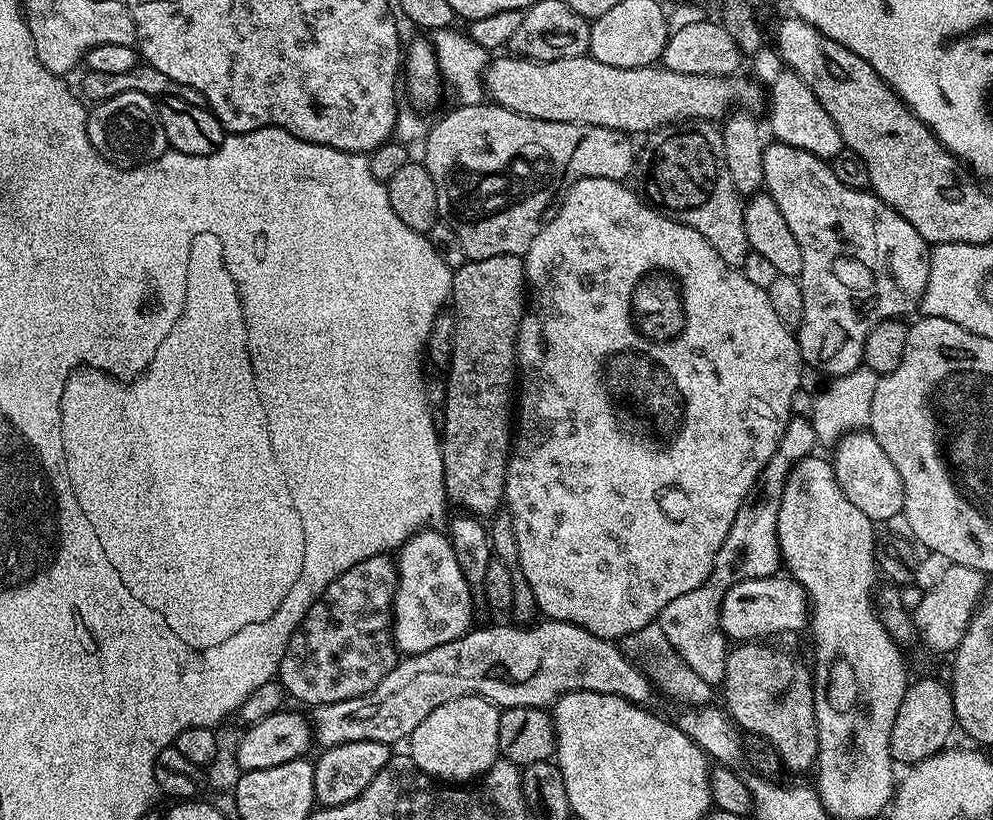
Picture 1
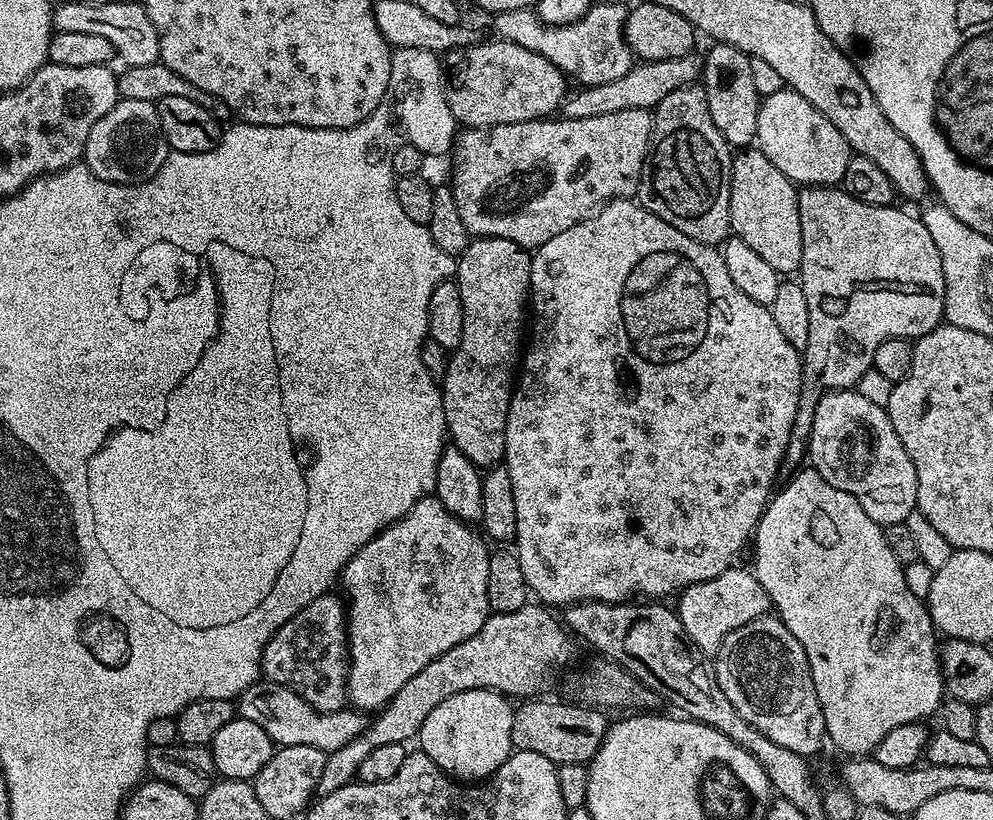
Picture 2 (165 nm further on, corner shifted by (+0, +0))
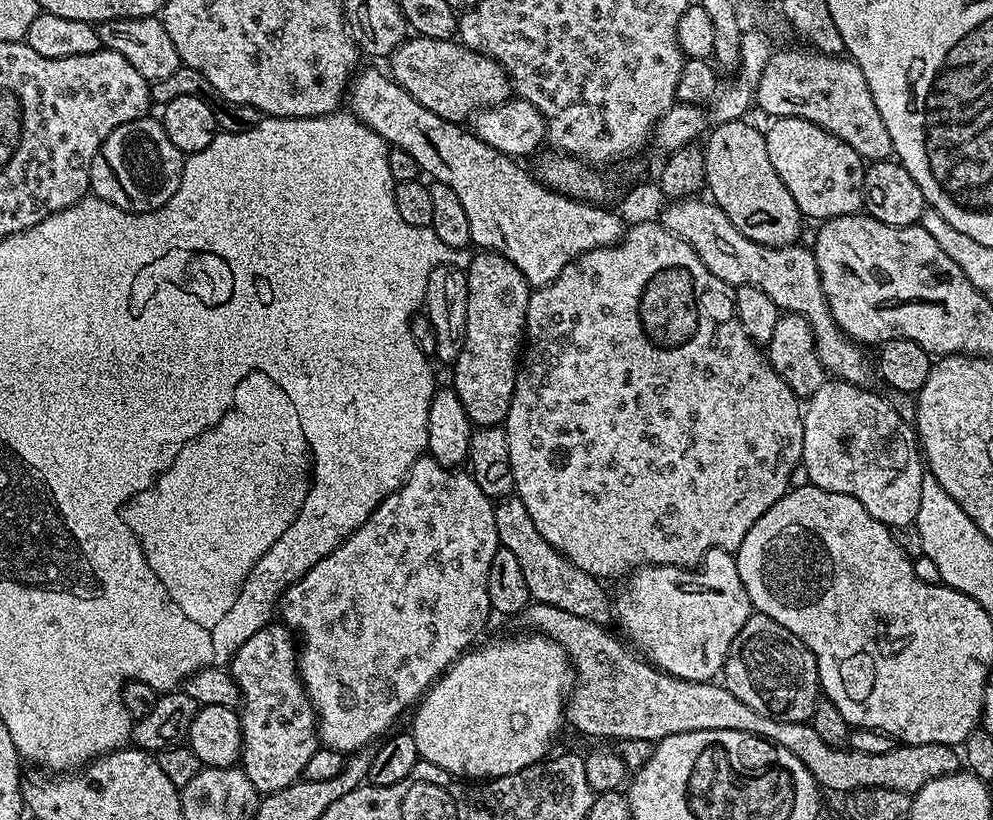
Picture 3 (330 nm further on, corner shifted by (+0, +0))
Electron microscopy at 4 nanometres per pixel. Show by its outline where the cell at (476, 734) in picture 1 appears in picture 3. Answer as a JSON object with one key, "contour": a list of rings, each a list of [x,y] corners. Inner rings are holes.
{"contour":[[[524,635],[528,636],[512,636],[509,640],[496,640],[493,644],[481,643],[465,651],[424,693],[415,705],[416,717],[410,727],[420,760],[468,782],[487,782],[521,772],[526,766],[536,764],[549,755],[548,747],[559,734],[560,723],[563,725],[566,720],[566,697],[574,683],[572,662],[564,647],[549,636]]]}

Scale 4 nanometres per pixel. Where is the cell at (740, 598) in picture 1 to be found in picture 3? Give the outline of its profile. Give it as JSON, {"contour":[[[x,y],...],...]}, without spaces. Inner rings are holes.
{"contour":[[[711,548],[699,564],[690,568],[638,568],[627,577],[626,583],[628,585],[614,596],[614,616],[618,624],[620,620],[621,626],[624,627],[623,635],[641,653],[648,652],[644,653],[647,659],[660,671],[683,680],[711,681],[715,677],[712,675],[715,672],[717,675],[718,670],[723,669],[730,646],[734,638],[738,638],[738,630],[746,626],[748,617],[754,612],[750,598],[746,594],[746,586],[742,586],[735,555],[721,548]]]}

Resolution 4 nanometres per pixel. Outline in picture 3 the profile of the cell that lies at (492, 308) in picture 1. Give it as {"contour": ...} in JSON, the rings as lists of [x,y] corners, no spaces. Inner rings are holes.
{"contour":[[[477,251],[466,271],[468,301],[464,345],[456,363],[451,365],[450,387],[476,428],[494,428],[503,425],[510,410],[522,345],[526,340],[530,286],[522,270],[497,252]]]}

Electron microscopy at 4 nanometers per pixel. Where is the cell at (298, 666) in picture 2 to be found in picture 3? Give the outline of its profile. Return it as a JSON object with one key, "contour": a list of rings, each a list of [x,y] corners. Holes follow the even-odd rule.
{"contour":[[[272,622],[267,628],[250,634],[232,656],[230,671],[242,693],[239,714],[244,741],[239,763],[246,778],[254,782],[261,794],[277,792],[296,783],[322,741],[316,709],[300,680],[298,644],[292,629],[283,622]]]}

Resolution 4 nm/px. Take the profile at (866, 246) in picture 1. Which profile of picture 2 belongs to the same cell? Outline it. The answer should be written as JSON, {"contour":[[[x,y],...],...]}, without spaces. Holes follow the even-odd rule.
{"contour":[[[804,186],[799,189],[798,214],[802,222],[802,262],[798,273],[798,282],[806,294],[806,307],[810,310],[810,338],[808,345],[802,350],[803,375],[814,378],[817,382],[827,386],[848,386],[851,382],[859,381],[862,374],[872,368],[874,350],[882,346],[887,340],[915,341],[917,336],[930,334],[944,320],[944,303],[946,294],[946,278],[942,274],[942,258],[938,246],[934,246],[934,238],[930,238],[930,230],[926,230],[923,219],[919,215],[911,216],[897,206],[870,206],[866,202],[858,202],[849,192],[840,186],[818,188]]]}

